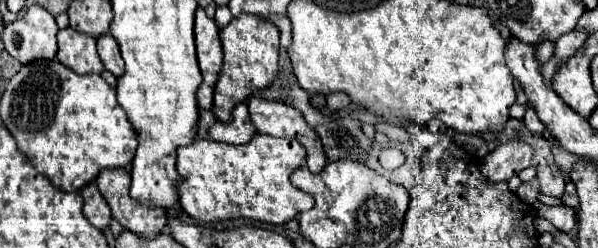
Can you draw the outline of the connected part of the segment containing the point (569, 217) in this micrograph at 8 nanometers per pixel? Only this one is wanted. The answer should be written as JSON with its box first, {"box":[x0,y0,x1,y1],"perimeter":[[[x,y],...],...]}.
{"box":[535,202,577,232],"perimeter":[[[535,202],[535,212],[537,212],[537,216],[549,220],[555,228],[559,228],[563,232],[571,232],[577,222],[575,210],[569,206],[547,206],[547,204]]]}

